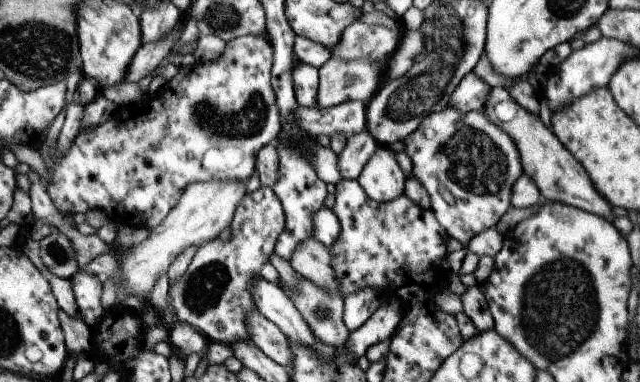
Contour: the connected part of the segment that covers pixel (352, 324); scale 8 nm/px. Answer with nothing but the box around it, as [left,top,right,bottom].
[342,289,383,333]

